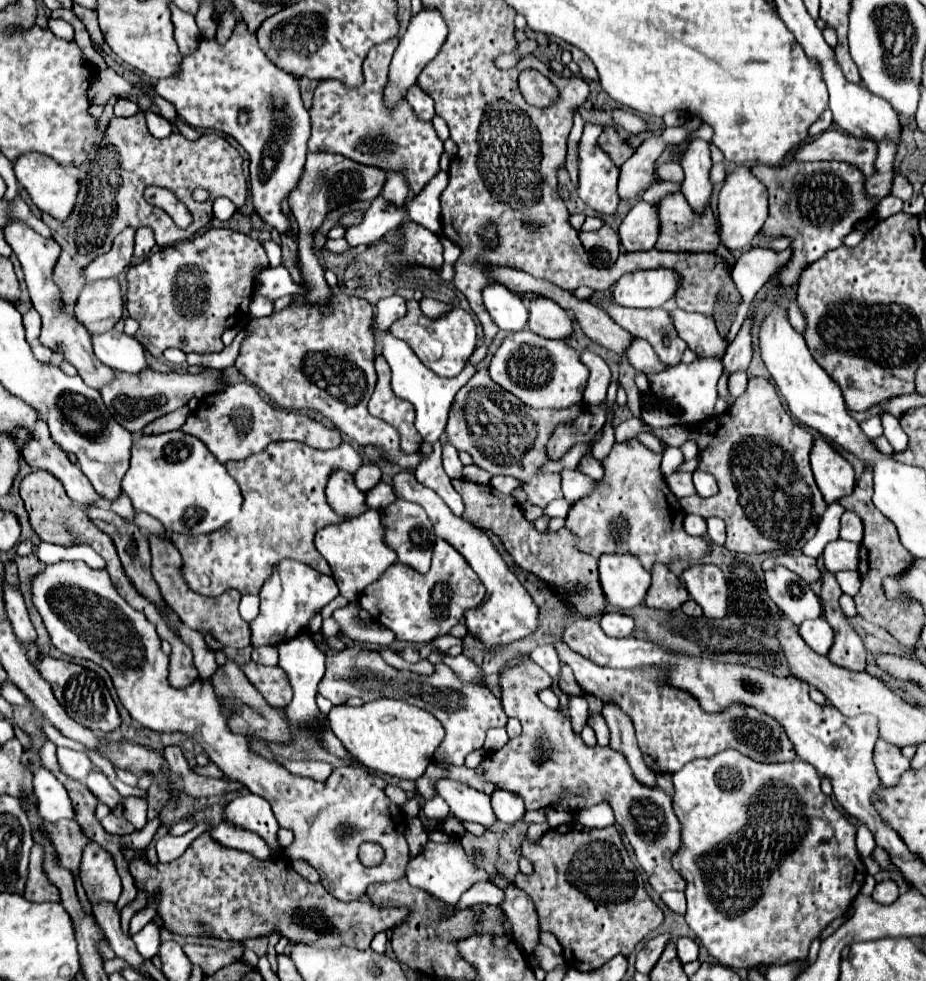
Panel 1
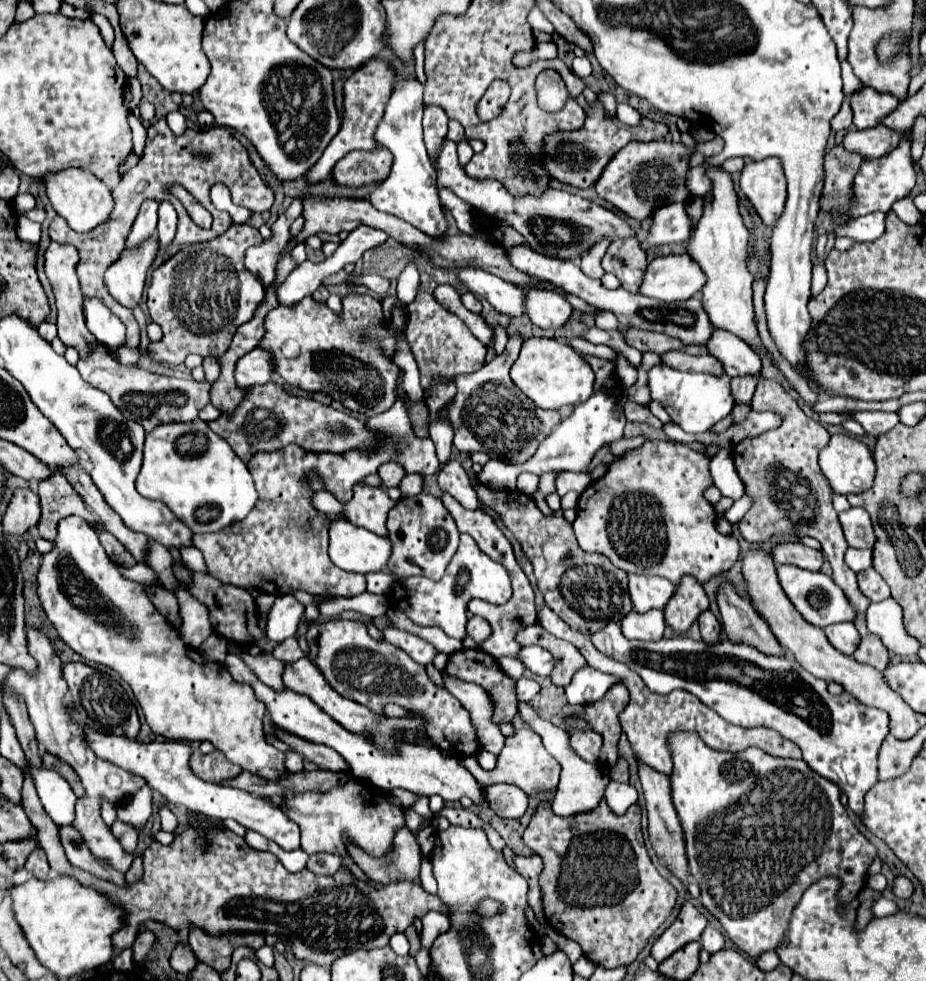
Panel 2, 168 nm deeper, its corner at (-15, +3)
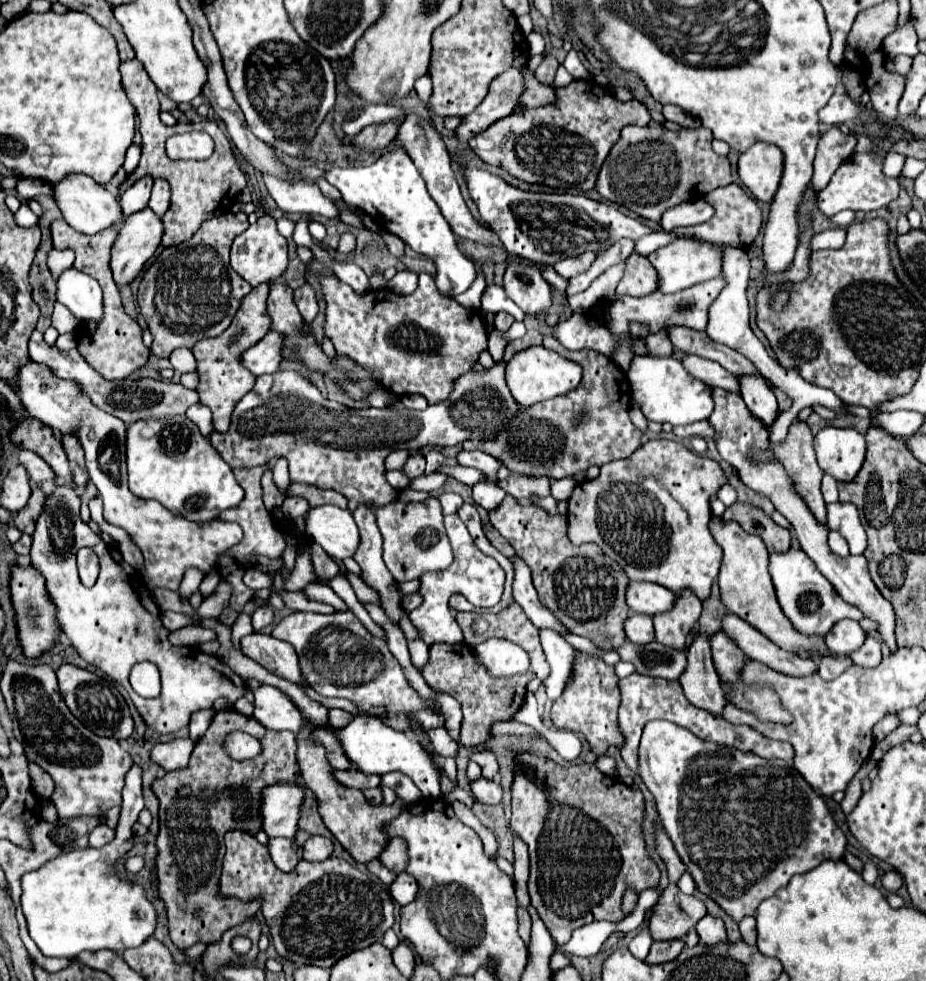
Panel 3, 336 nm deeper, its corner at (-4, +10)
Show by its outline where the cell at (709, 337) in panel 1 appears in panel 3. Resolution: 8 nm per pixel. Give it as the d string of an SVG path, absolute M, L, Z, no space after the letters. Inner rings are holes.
M756 373L756 375L740 375L738 381L740 381L740 395L750 413L762 419L766 425L772 425L778 415L778 403L766 379L760 373Z

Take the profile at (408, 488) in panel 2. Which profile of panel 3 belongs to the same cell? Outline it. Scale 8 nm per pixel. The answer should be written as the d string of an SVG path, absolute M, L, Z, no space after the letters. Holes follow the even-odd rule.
M414 453L414 455L410 455L402 471L406 473L408 479L414 479L414 477L424 475L424 455L422 455L422 453Z

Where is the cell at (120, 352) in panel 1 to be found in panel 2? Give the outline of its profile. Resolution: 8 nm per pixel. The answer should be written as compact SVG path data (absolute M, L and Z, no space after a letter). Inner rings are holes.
M99 298L83 300L83 316L89 332L109 350L117 350L125 340L123 322Z

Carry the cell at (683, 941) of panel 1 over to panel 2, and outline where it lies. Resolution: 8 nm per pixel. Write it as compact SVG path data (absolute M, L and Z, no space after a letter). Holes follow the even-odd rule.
M707 926L705 932L703 932L703 936L701 936L701 946L703 946L707 952L713 954L713 952L723 950L723 946L725 946L725 938L723 938L723 934L721 934L719 930Z

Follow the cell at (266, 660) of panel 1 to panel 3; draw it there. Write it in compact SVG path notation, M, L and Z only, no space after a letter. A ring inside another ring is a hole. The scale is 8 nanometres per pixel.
M352 611L322 615L322 613L292 613L276 623L272 637L288 641L298 657L304 679L322 697L344 697L358 705L362 713L412 713L432 711L418 691L408 683L408 677L396 657L392 657L384 639L378 639L358 621Z

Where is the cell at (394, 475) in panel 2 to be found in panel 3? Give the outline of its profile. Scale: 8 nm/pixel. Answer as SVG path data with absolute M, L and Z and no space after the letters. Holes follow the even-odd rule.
M392 451L388 457L386 457L386 461L384 461L384 465L386 465L386 471L390 471L390 469L402 469L404 467L404 463L406 463L406 459L408 459L408 451Z

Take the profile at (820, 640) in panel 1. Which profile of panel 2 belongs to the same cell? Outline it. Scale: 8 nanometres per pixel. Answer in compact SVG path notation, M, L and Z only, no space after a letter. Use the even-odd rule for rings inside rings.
M853 622L831 624L825 628L825 634L827 634L829 642L843 654L853 654L855 648L859 646L859 632Z

